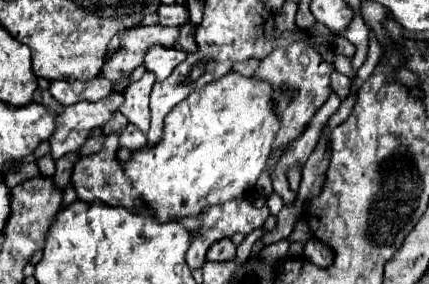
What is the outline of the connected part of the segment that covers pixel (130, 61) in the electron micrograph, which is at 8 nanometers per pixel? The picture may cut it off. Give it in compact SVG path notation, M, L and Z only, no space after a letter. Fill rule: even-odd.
M141 26L125 36L121 36L121 46L117 52L111 54L109 62L103 64L101 72L111 82L117 82L121 74L131 74L139 64L143 64L143 54L153 44L173 46L179 38L177 26Z

